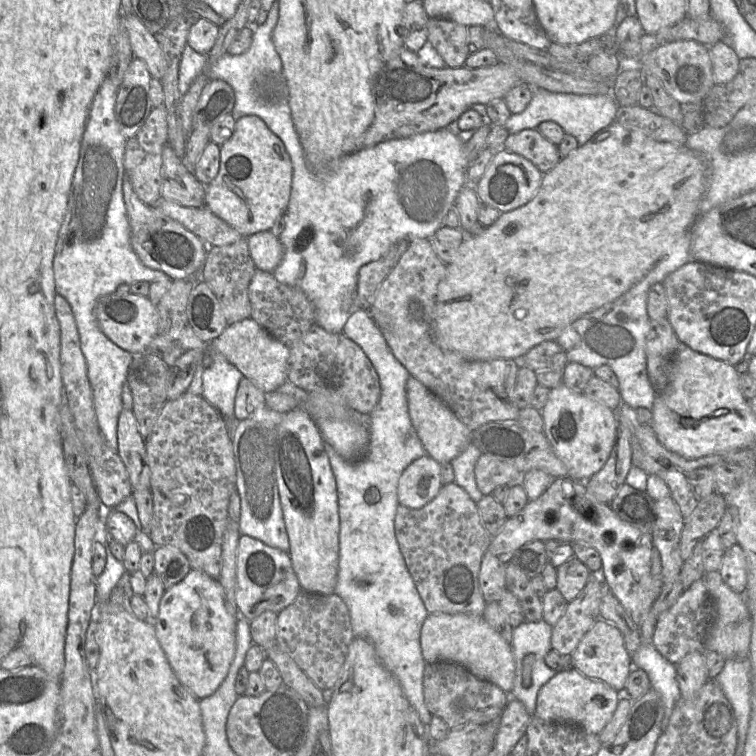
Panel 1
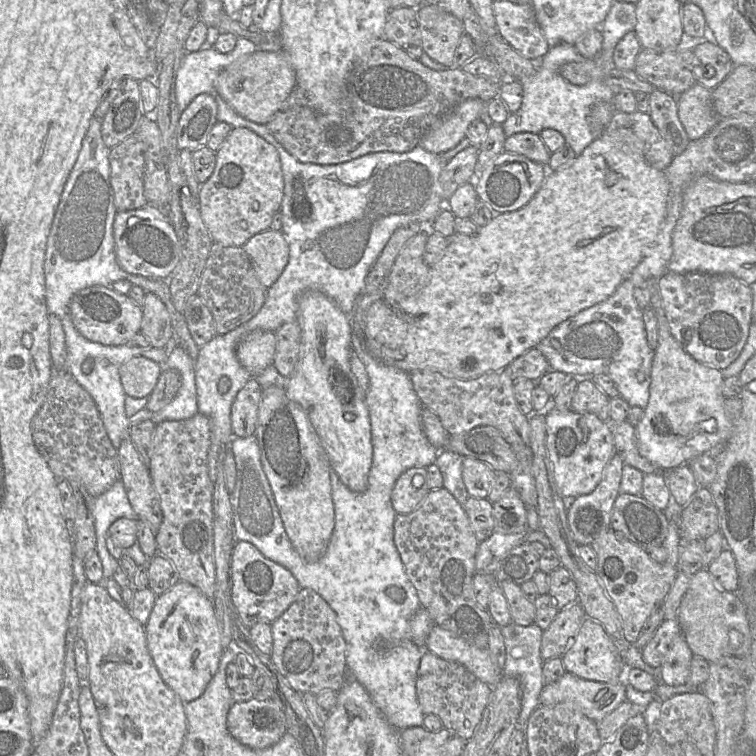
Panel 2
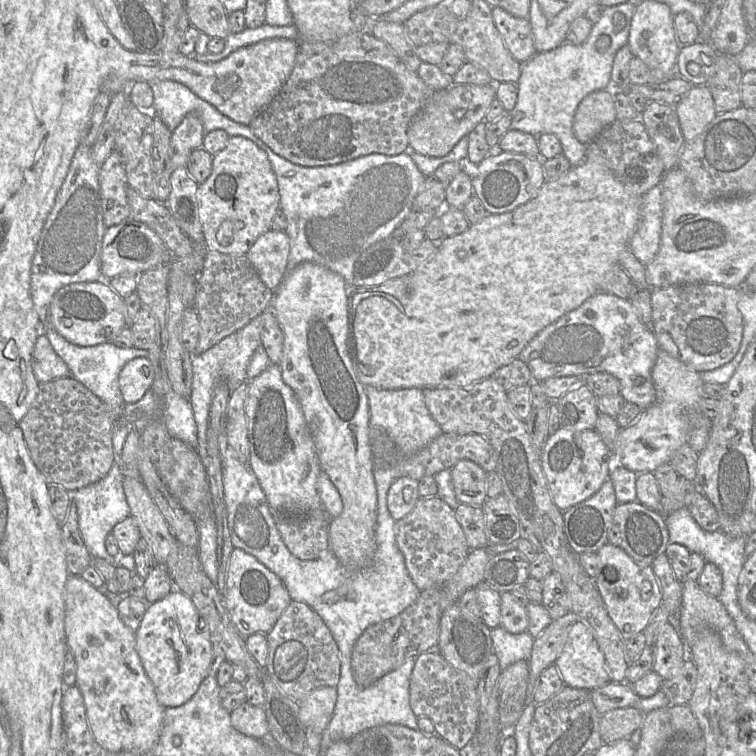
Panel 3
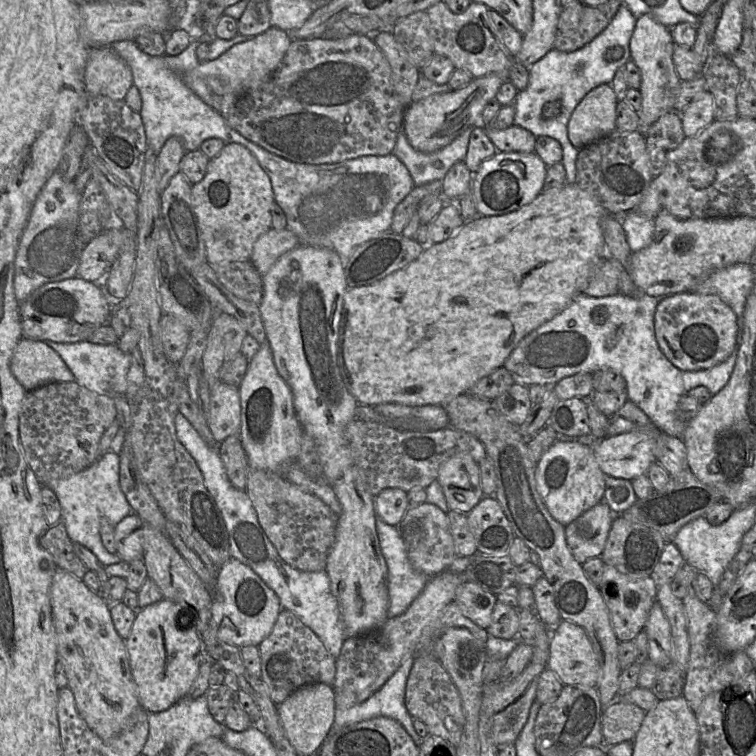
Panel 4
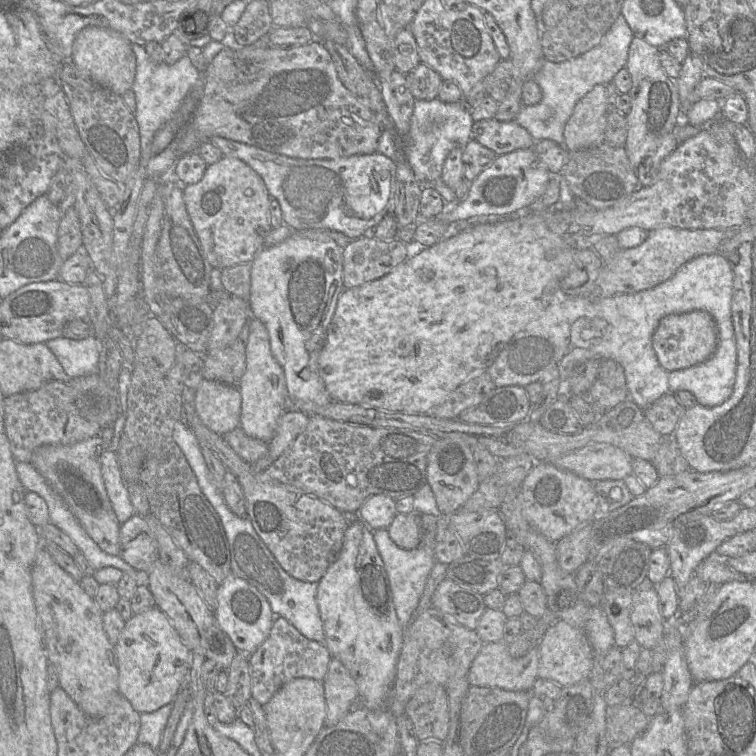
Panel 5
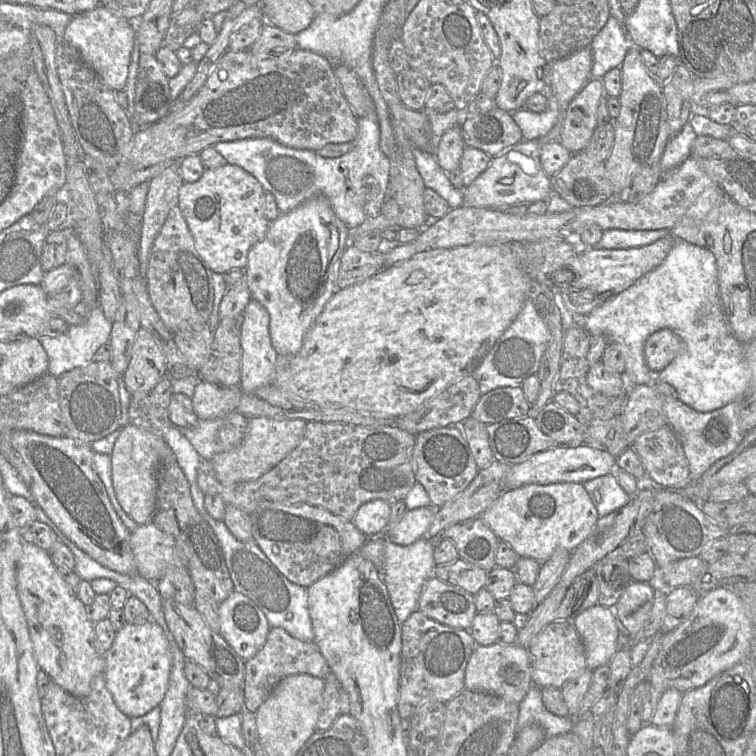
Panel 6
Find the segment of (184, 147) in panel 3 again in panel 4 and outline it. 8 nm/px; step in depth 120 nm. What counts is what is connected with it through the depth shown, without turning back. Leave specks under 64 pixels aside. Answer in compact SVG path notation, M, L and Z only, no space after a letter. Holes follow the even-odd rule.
M172 136L166 141L161 151L158 153L155 176L158 188L161 192L166 189L171 178L180 172L180 162L186 152L182 138Z

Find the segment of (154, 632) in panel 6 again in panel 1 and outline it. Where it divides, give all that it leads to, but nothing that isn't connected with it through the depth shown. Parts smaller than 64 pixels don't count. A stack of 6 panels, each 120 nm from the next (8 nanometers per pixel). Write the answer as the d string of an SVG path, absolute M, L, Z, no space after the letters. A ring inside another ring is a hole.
M192 569L182 581L167 589L160 600L158 616L153 621L157 640L177 679L198 699L213 694L227 676L235 655L237 618L227 610L219 580L200 570Z

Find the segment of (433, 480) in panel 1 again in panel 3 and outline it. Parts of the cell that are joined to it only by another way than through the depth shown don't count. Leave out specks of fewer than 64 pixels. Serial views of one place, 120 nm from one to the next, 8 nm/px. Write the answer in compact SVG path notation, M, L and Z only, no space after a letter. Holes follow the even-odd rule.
M409 477L394 480L387 494L387 508L395 521L405 517L420 499L419 481Z

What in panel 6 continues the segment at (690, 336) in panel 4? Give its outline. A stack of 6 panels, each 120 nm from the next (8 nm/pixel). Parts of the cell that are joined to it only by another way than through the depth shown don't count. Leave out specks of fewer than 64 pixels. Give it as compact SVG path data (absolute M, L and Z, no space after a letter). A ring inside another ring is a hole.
M668 328L651 334L644 345L644 357L648 368L660 372L684 350L684 341Z

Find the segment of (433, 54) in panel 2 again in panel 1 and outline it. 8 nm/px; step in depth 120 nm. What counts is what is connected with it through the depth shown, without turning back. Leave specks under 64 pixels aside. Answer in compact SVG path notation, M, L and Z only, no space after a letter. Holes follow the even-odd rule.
M429 18L427 41L444 60L448 68L460 68L470 55L468 27L447 18Z

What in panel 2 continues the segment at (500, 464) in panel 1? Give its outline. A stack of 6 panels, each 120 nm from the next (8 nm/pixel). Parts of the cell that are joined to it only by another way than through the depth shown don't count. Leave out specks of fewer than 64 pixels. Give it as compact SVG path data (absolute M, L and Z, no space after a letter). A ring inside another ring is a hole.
M465 457L462 463L462 478L470 497L488 499L497 472L486 462Z

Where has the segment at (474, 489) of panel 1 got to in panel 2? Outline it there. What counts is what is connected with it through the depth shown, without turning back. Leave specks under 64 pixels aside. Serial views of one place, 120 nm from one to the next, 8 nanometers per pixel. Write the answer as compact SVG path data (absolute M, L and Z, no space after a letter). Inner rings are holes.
M441 450L435 461L443 477L443 487L464 505L470 497L462 478L462 463L465 457L448 450Z

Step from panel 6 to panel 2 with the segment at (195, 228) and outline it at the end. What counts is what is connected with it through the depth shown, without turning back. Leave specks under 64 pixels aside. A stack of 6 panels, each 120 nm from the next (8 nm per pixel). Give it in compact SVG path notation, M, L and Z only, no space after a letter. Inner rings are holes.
M232 128L216 151L212 175L200 186L200 212L214 242L243 247L250 238L270 229L283 195L284 177L277 149L248 128Z

